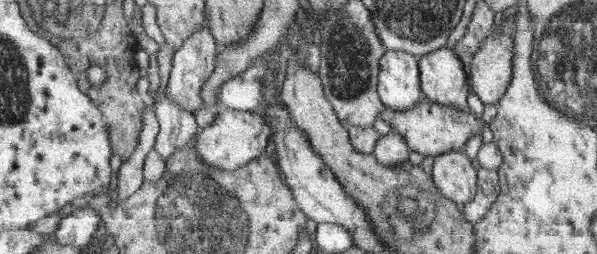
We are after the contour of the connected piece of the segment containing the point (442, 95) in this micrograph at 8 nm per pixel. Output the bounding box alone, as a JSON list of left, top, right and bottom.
[420,47,470,111]

